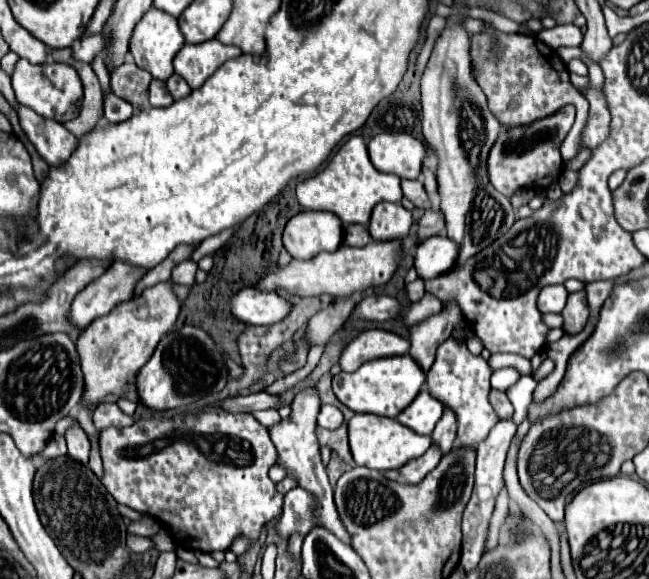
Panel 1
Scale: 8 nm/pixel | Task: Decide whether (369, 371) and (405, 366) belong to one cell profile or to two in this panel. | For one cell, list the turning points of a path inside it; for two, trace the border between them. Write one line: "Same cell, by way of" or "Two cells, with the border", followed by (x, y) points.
Same cell, by way of (373, 375), (400, 377)

